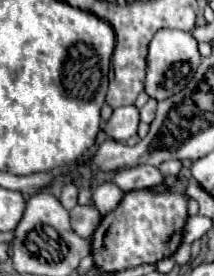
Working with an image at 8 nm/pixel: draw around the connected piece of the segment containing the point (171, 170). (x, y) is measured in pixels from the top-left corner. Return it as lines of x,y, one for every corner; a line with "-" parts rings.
167,160
167,162
163,162
161,166
159,166
159,170
161,170
161,174
163,176
177,176
179,174
179,170
183,168
183,162
181,160

